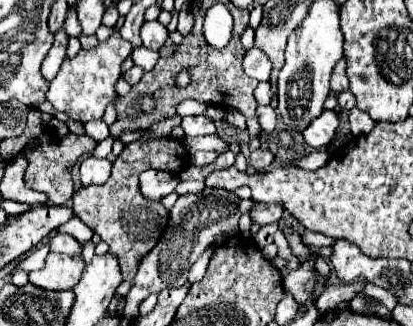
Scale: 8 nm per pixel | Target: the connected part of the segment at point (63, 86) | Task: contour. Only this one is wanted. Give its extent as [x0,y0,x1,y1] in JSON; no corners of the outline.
[47,31,133,123]

